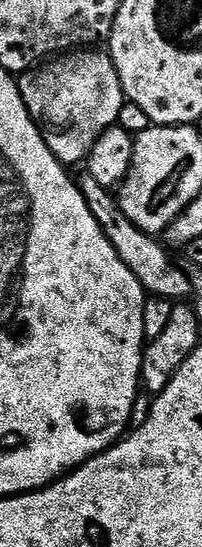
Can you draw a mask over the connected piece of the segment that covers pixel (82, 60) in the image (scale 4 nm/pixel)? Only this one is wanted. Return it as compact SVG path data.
M67 51L33 69L27 69L17 78L17 83L20 95L24 99L24 107L28 107L52 155L56 155L59 163L67 167L78 167L85 162L100 135L104 135L106 129L118 124L120 107L124 104L120 75L109 52L106 51Z

